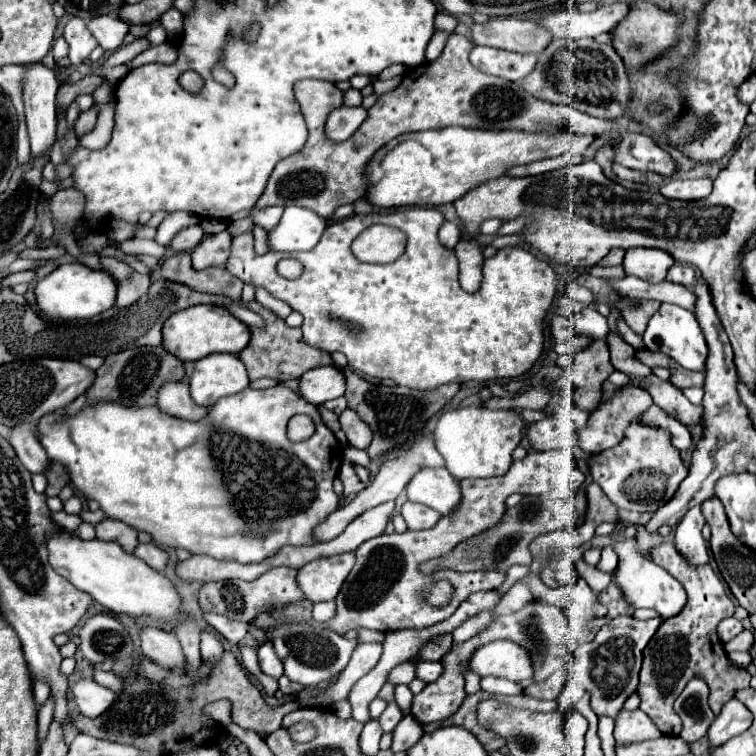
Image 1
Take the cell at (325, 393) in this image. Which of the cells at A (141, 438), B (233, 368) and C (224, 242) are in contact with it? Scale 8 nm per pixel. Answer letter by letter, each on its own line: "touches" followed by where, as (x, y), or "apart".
A: touches (305, 400)
B: apart
C: apart

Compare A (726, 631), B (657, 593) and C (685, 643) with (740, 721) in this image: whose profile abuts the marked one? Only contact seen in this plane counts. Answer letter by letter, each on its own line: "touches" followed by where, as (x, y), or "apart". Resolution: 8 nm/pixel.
A: apart
B: apart
C: touches (723, 706)

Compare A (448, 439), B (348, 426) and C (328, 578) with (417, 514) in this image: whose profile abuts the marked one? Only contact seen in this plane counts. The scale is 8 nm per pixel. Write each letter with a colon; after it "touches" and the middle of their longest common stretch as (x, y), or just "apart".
A: apart
B: apart
C: apart

